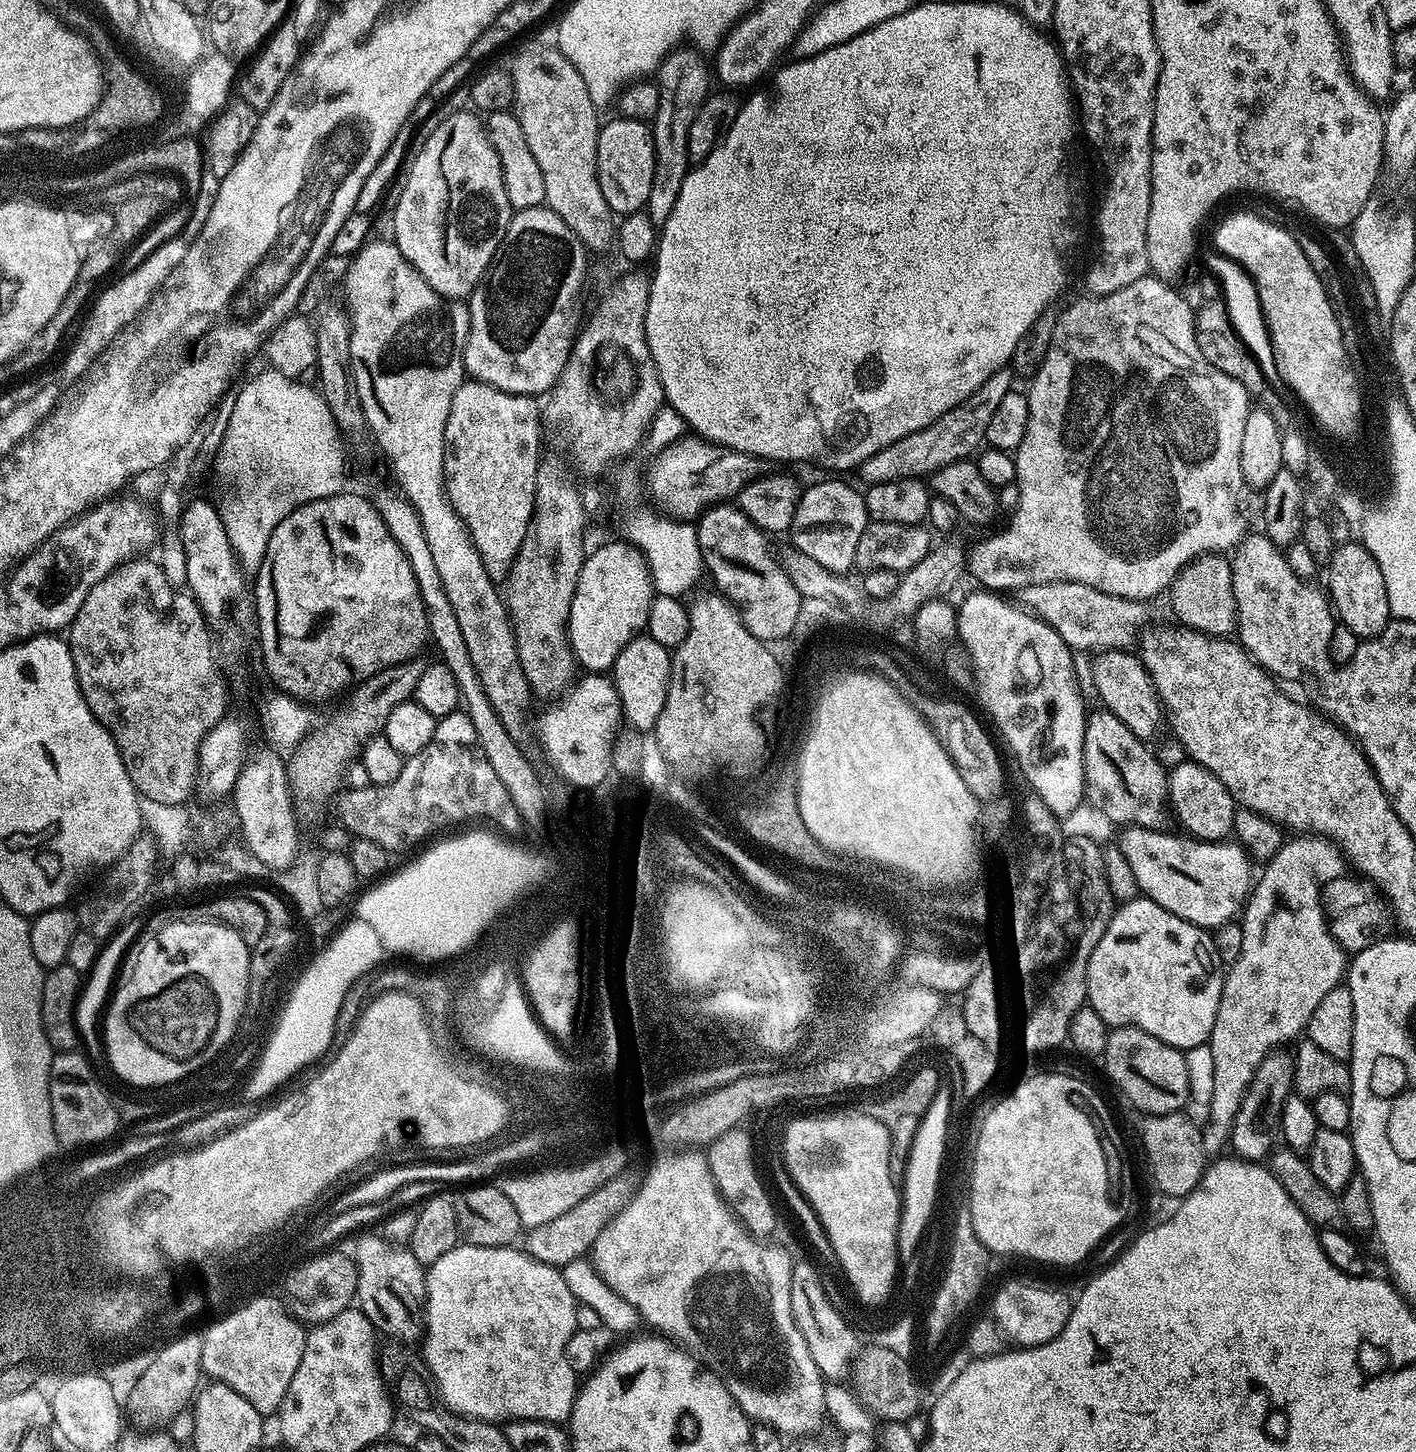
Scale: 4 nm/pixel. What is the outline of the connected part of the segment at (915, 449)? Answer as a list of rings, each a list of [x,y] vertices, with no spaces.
[[[1011,367],[1000,368],[995,371],[970,396],[954,409],[940,415],[938,421],[930,426],[915,431],[914,434],[900,438],[891,443],[884,450],[871,455],[866,462],[860,464],[858,475],[871,486],[882,482],[898,481],[904,477],[912,479],[922,478],[936,472],[942,466],[969,459],[985,443],[986,429],[990,424],[990,417],[998,410],[998,405],[1009,392],[1013,391],[1015,371]]]

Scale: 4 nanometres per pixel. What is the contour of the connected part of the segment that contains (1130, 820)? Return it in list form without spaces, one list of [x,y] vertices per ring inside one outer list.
[[[1103,706],[1097,708],[1097,712],[1087,713],[1084,722],[1084,791],[1087,803],[1092,803],[1112,824],[1159,829],[1168,798],[1168,772],[1160,763],[1159,755],[1151,752],[1148,749],[1151,747],[1137,738],[1122,722],[1122,718]]]

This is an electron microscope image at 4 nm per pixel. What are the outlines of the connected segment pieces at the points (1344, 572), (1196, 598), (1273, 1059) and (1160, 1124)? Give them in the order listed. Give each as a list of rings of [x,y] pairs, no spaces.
[[[1360,542],[1339,545],[1332,560],[1326,565],[1326,572],[1326,592],[1339,623],[1348,627],[1361,640],[1380,636],[1388,621],[1393,619],[1393,614],[1386,598],[1386,582],[1382,582],[1382,570],[1378,570],[1378,562],[1374,562],[1370,550],[1366,550]]]
[[[1209,554],[1192,560],[1172,581],[1171,592],[1172,608],[1185,629],[1221,638],[1231,637],[1237,631],[1232,562],[1227,555]]]
[[[1284,1054],[1268,1056],[1260,1064],[1242,1098],[1242,1106],[1238,1108],[1238,1118],[1234,1118],[1230,1148],[1231,1151],[1236,1151],[1233,1153],[1241,1160],[1267,1161],[1281,1139],[1282,1106],[1286,1106],[1286,1098],[1293,1093],[1294,1085],[1292,1083],[1293,1057],[1280,1055]]]
[[[1183,1111],[1149,1115],[1144,1124],[1144,1133],[1140,1140],[1144,1143],[1144,1152],[1148,1155],[1148,1164],[1152,1167],[1152,1176],[1161,1188],[1164,1196],[1189,1196],[1200,1185],[1200,1180],[1206,1171],[1206,1157],[1202,1138],[1204,1133],[1201,1125],[1195,1124]]]

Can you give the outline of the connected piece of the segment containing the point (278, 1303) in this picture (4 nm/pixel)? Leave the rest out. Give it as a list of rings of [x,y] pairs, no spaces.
[[[253,1295],[245,1307],[233,1310],[233,1313],[222,1322],[209,1323],[205,1328],[207,1329],[203,1329],[202,1332],[203,1375],[242,1394],[242,1398],[246,1398],[246,1402],[250,1402],[250,1406],[254,1406],[254,1410],[258,1410],[261,1416],[268,1418],[271,1417],[271,1412],[272,1415],[279,1413],[282,1398],[286,1398],[286,1386],[290,1386],[290,1378],[294,1378],[294,1370],[298,1370],[302,1362],[306,1335],[305,1325],[292,1316],[285,1301],[279,1295],[277,1297]]]

